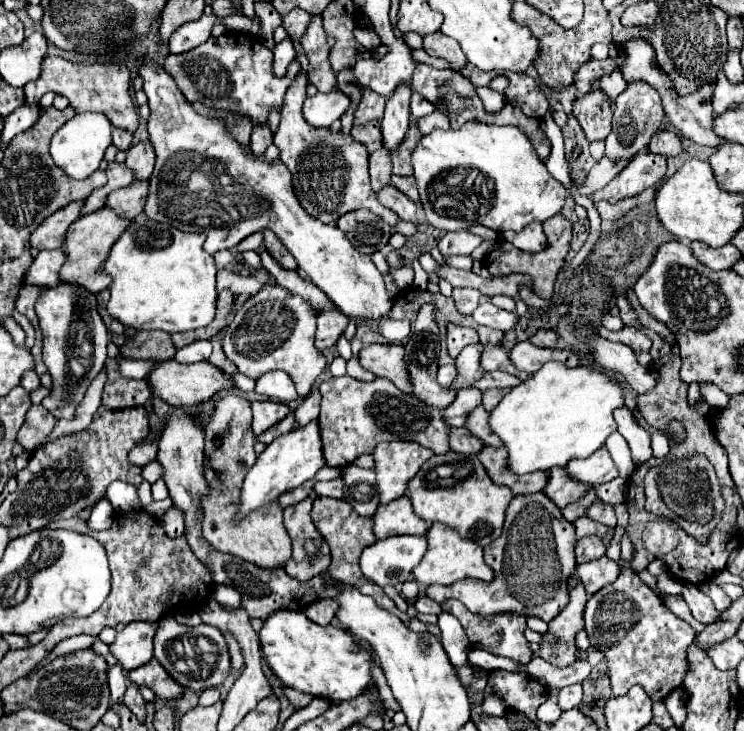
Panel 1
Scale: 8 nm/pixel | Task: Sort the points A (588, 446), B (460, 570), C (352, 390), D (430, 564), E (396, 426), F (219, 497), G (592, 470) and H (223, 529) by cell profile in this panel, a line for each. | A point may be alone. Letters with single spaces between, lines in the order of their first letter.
A
B D
C E
F H
G

